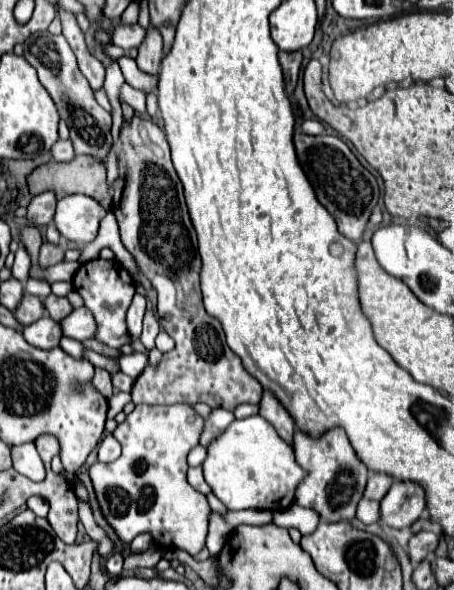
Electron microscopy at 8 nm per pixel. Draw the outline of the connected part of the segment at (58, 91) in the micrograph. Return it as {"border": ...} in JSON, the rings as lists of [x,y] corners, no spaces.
{"border":[[[48,31],[34,33],[24,41],[24,59],[38,71],[38,79],[56,103],[60,119],[66,121],[76,153],[106,159],[112,147],[112,117],[104,107],[98,105],[92,87],[76,65],[76,55],[72,53],[68,41],[62,35],[50,35]]]}

